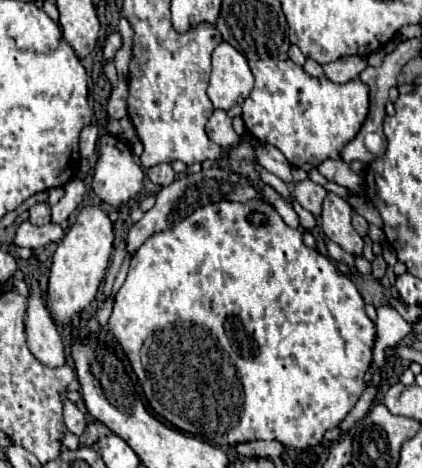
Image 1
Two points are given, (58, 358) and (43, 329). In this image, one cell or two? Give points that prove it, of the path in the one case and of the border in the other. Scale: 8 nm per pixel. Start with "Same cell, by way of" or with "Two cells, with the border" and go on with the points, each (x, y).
Same cell, by way of (55, 352)

